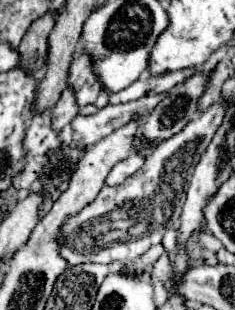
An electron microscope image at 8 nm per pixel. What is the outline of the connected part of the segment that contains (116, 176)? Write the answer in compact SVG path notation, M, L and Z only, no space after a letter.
M132 153L132 155L128 155L128 159L124 159L124 161L120 161L120 163L116 163L114 167L112 167L112 171L108 173L108 177L106 177L106 185L120 185L126 177L130 177L130 175L134 175L138 169L140 169L140 165L144 163L144 157L138 157L136 153Z

